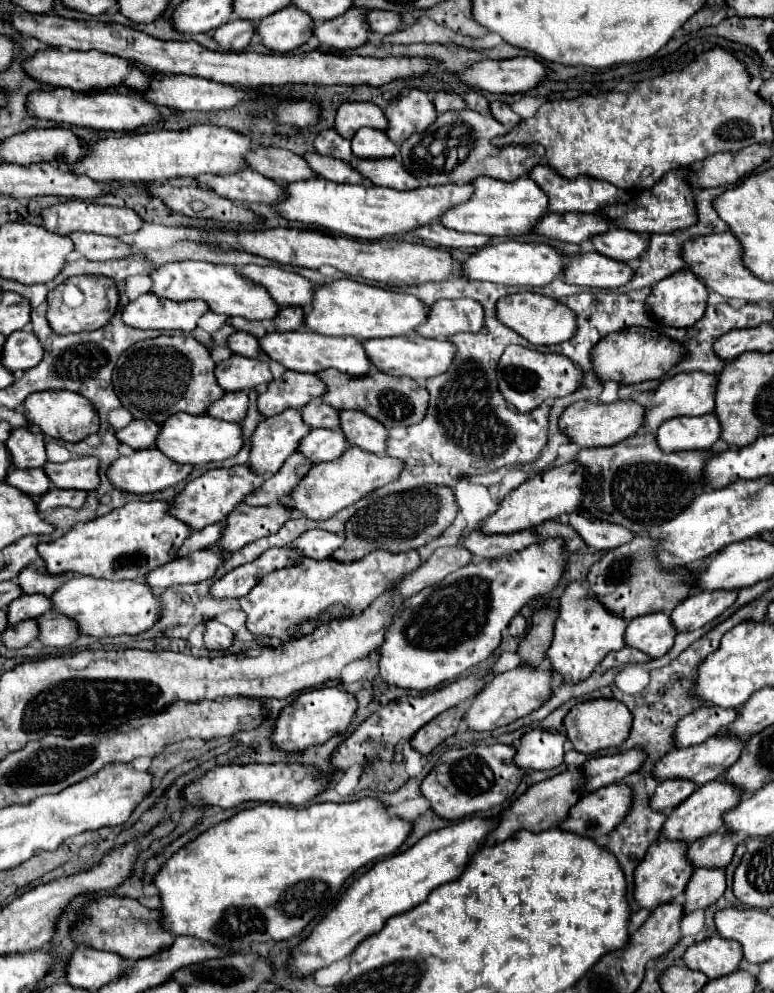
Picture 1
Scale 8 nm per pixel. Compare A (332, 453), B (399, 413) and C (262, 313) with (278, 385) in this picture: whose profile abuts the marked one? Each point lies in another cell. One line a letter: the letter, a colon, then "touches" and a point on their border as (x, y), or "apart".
A: apart
B: touches (323, 383)
C: apart

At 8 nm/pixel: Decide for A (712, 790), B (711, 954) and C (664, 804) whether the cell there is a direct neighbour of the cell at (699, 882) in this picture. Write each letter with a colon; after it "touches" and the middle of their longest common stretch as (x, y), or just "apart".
A: apart
B: apart
C: apart

